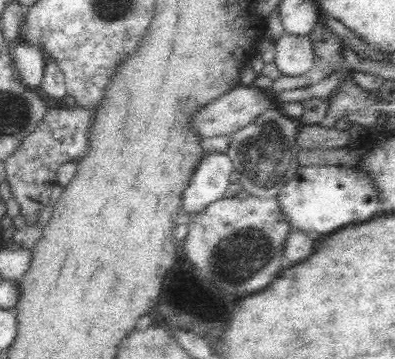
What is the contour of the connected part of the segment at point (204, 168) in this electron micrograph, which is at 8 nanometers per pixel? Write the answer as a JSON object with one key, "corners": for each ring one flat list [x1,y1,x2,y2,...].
{"corners":[[212,151,196,165,188,187,183,191,181,208,195,216,222,199,228,191,233,163,225,152]]}

